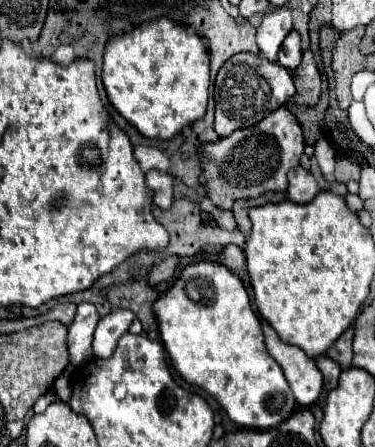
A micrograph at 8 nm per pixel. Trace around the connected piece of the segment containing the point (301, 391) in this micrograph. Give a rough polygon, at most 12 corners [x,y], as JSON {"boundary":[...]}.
{"boundary":[[260,318],[268,352],[282,366],[298,404],[314,404],[324,388],[312,358],[284,344]]}

